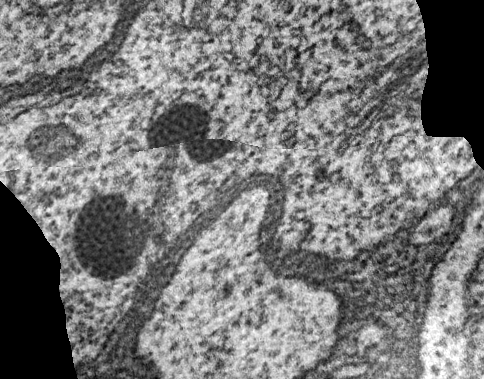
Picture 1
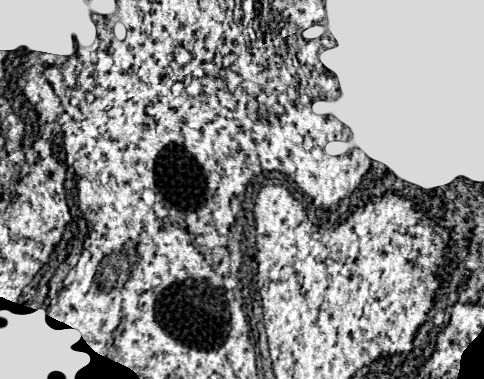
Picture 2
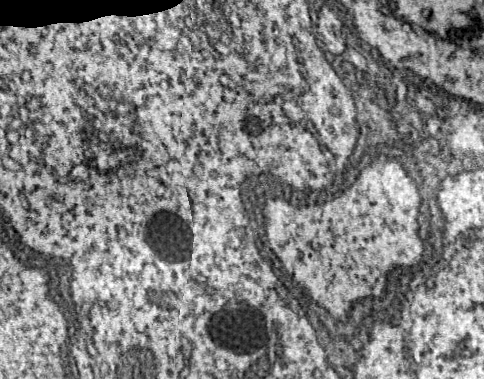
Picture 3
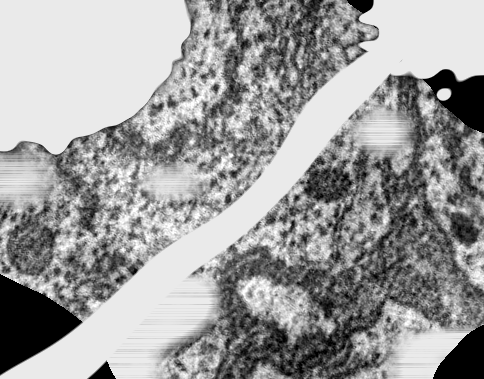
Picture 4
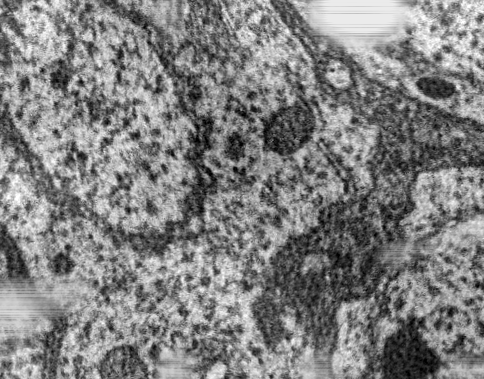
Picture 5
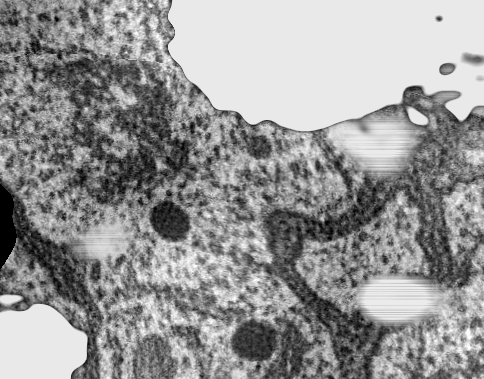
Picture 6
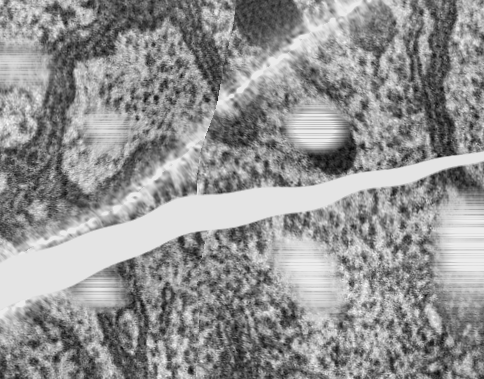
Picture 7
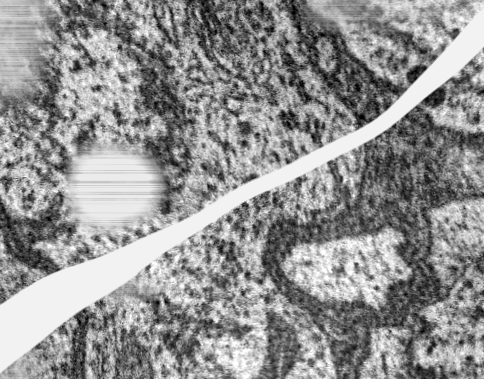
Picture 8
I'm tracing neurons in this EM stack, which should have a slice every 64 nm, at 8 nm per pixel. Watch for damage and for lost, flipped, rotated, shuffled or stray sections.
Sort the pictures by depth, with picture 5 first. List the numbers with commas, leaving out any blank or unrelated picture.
5, 4, 8, 6, 3, 7, 1, 2

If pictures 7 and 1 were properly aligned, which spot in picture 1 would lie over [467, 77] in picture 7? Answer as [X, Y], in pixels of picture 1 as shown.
[33, 50]

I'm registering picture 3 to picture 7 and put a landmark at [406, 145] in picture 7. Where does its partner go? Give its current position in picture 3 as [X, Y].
[97, 260]

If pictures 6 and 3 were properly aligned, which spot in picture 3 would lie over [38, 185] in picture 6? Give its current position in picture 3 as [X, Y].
[20, 201]

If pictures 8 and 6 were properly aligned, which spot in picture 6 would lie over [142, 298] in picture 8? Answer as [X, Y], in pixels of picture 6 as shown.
[150, 296]

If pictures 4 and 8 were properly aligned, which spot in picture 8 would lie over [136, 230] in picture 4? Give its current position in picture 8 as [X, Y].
[202, 294]

